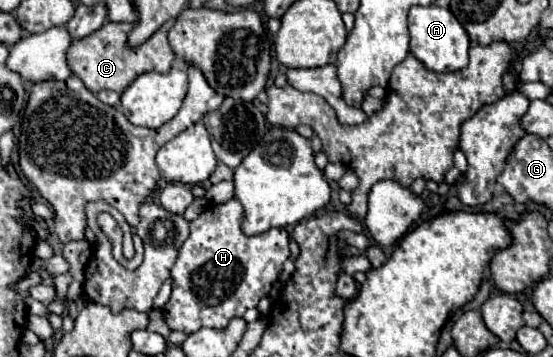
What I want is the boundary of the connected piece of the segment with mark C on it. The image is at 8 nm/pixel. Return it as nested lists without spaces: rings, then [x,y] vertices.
[[[174,18],[168,20],[166,24],[162,24],[158,28],[156,34],[152,34],[144,44],[140,44],[138,48],[128,48],[126,46],[126,38],[130,34],[130,30],[134,28],[134,24],[122,24],[122,22],[106,22],[100,30],[96,30],[94,34],[72,42],[66,58],[68,58],[68,66],[72,70],[74,76],[78,76],[84,86],[90,92],[100,92],[100,90],[114,90],[118,94],[122,94],[122,90],[126,90],[126,86],[130,86],[130,82],[134,82],[134,78],[138,78],[138,74],[144,72],[160,72],[166,74],[172,68],[174,62],[174,52],[168,46],[168,30],[174,26]]]

